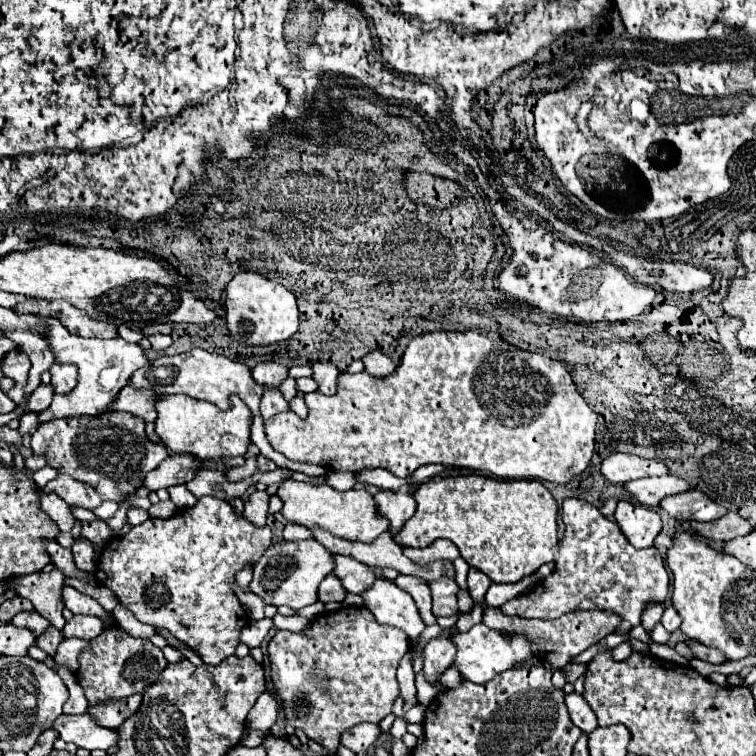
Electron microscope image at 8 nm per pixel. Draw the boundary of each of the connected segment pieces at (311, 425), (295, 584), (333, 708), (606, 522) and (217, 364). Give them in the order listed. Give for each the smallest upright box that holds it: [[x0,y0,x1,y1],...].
[[264,330,596,484],[250,538,334,610],[268,606,410,752],[502,500,668,636],[128,348,264,416]]

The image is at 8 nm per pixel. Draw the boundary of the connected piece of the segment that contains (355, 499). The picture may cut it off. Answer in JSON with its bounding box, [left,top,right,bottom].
[276,478,388,542]

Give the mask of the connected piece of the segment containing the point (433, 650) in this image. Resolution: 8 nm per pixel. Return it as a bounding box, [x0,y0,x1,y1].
[424,636,454,692]

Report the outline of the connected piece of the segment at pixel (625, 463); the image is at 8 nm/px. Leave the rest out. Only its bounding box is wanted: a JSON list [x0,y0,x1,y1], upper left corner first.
[600,454,668,484]

